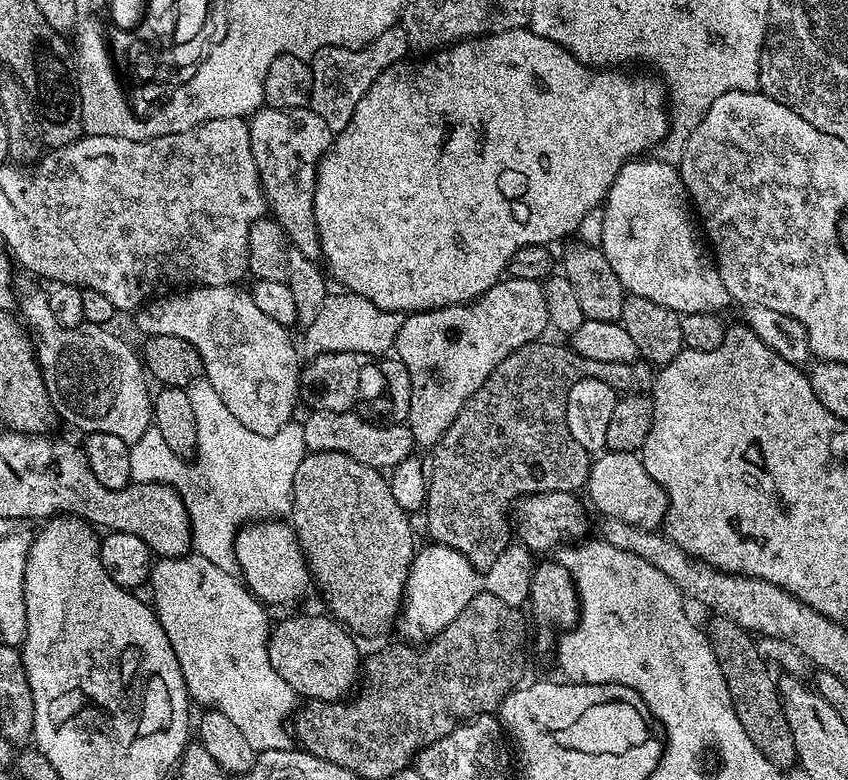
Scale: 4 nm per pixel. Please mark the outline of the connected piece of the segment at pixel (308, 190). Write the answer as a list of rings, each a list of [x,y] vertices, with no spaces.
[[[261,106],[252,113],[248,120],[250,146],[254,150],[254,166],[258,166],[258,178],[264,188],[264,198],[270,209],[271,219],[277,220],[288,236],[291,247],[302,250],[306,258],[319,261],[320,234],[316,230],[314,218],[314,190],[316,189],[316,166],[332,145],[334,134],[318,118],[311,107],[307,108],[270,108]]]

